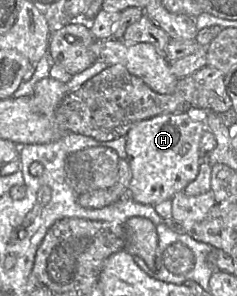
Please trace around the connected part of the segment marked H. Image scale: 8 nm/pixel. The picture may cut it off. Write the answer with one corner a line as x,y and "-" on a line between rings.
189,112
158,115
135,124
125,136
126,159
131,169
129,197
154,207
184,192
185,187
198,175
201,162
199,146
205,130
202,118

